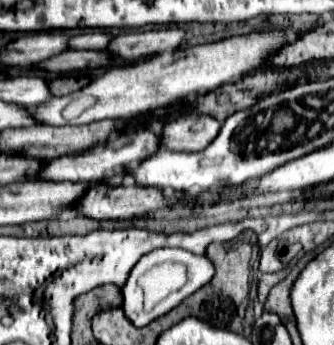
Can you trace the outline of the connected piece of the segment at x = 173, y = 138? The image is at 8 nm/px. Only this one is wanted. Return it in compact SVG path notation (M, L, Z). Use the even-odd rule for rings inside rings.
M179 116L163 126L161 144L175 152L205 150L217 138L221 122L209 116Z

